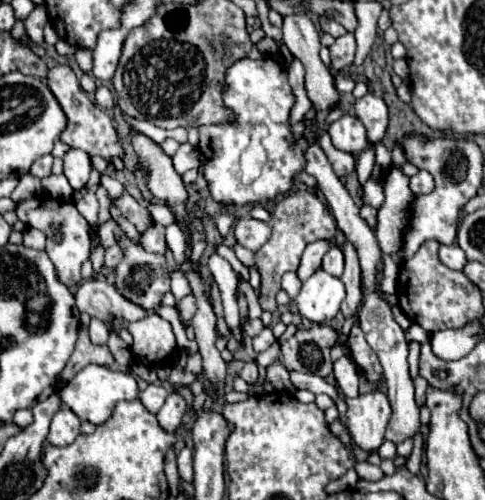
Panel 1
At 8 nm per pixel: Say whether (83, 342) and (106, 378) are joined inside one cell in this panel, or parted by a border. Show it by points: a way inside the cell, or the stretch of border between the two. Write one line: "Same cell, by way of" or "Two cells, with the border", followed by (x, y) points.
Two cells, with the border (61, 383), (73, 379), (90, 363), (99, 363), (100, 365), (114, 368)

